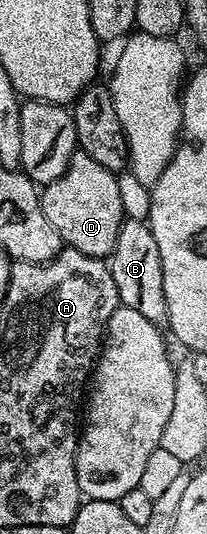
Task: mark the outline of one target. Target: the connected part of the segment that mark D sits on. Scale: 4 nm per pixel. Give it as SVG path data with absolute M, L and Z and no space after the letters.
M77 150L65 174L61 174L61 178L42 189L39 197L41 210L45 210L49 226L57 230L66 247L81 250L81 254L110 257L111 251L117 246L117 234L125 219L119 179L116 173L105 170L105 166L100 166L98 162L93 162L89 154Z

